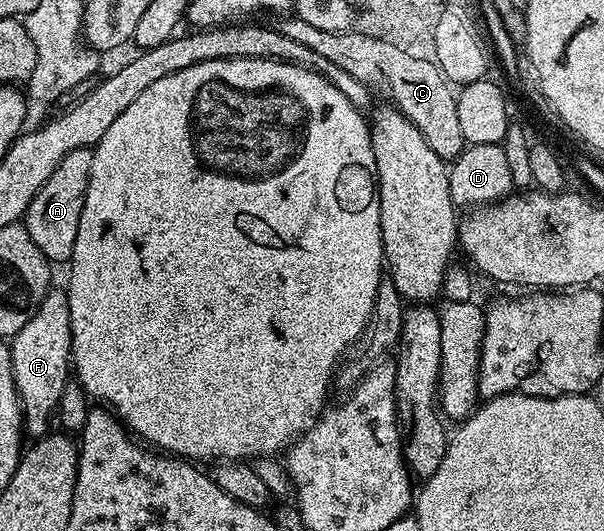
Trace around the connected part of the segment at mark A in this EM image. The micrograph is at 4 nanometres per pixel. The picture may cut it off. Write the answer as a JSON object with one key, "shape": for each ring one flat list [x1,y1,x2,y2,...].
{"shape":[[89,147,72,149,72,153,68,153,60,165,56,165,52,177,44,181,26,210,24,226,28,229,28,237,36,241,36,249,40,249,51,264,69,264,72,249,76,249,76,229,80,229,80,213,84,213,84,197,90,184,93,156,94,152]]}

